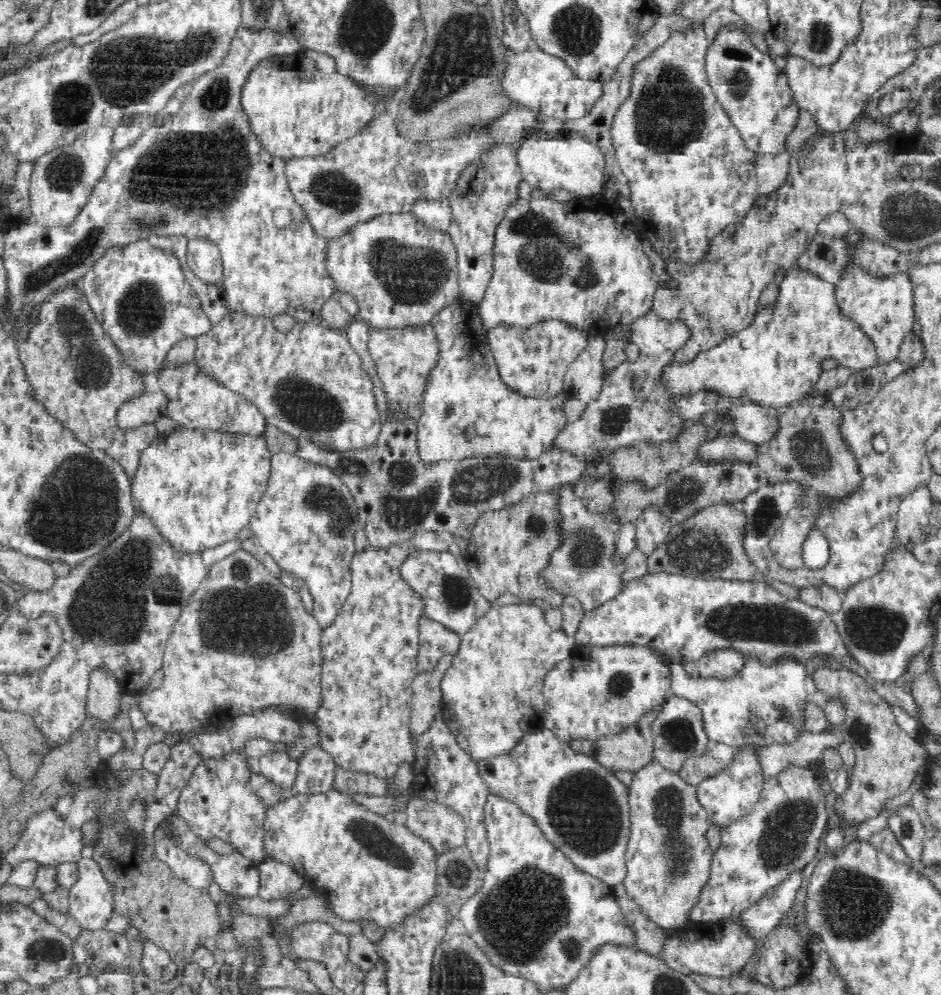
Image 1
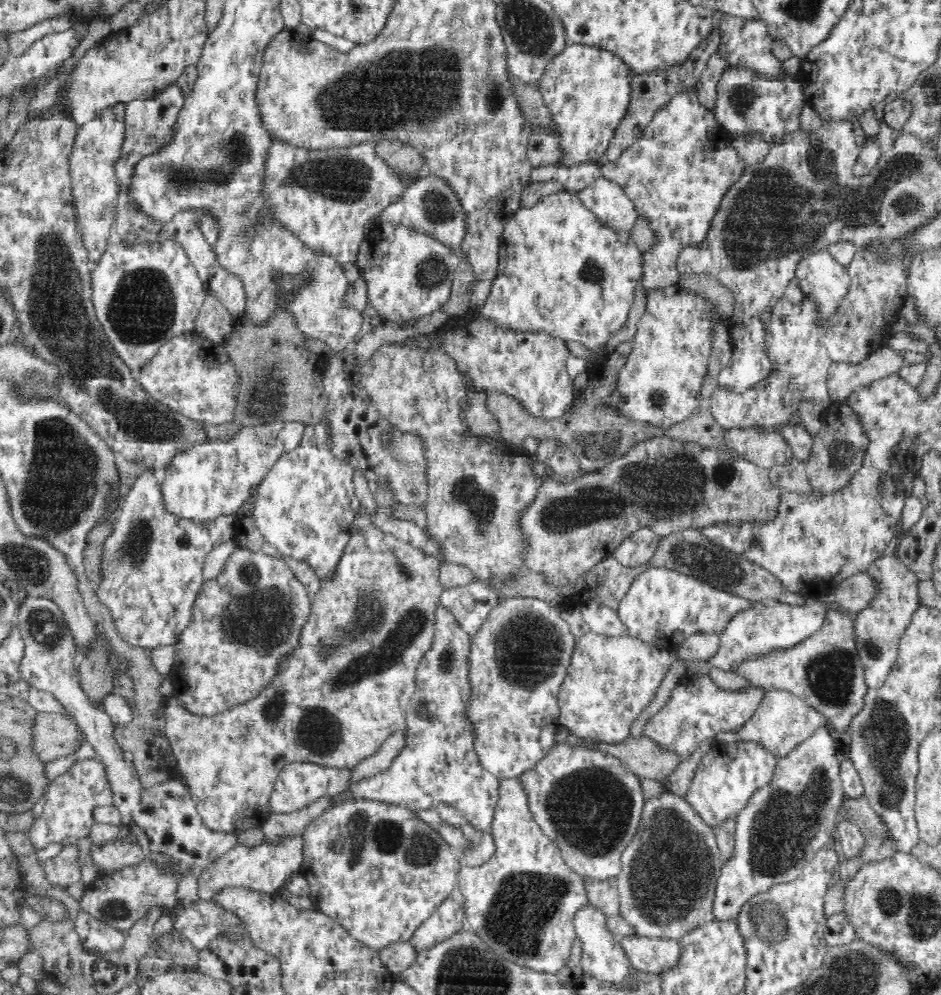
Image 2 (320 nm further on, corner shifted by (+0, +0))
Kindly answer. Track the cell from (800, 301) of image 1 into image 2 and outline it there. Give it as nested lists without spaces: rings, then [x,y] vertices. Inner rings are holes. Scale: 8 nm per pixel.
[[[829,249],[809,254],[807,257],[800,259],[795,268],[795,280],[797,286],[803,292],[805,299],[815,302],[815,326],[818,328],[830,328],[832,326],[832,318],[836,314],[836,310],[840,308],[840,302],[848,296],[850,290],[851,278],[848,268],[839,263],[830,253]]]

